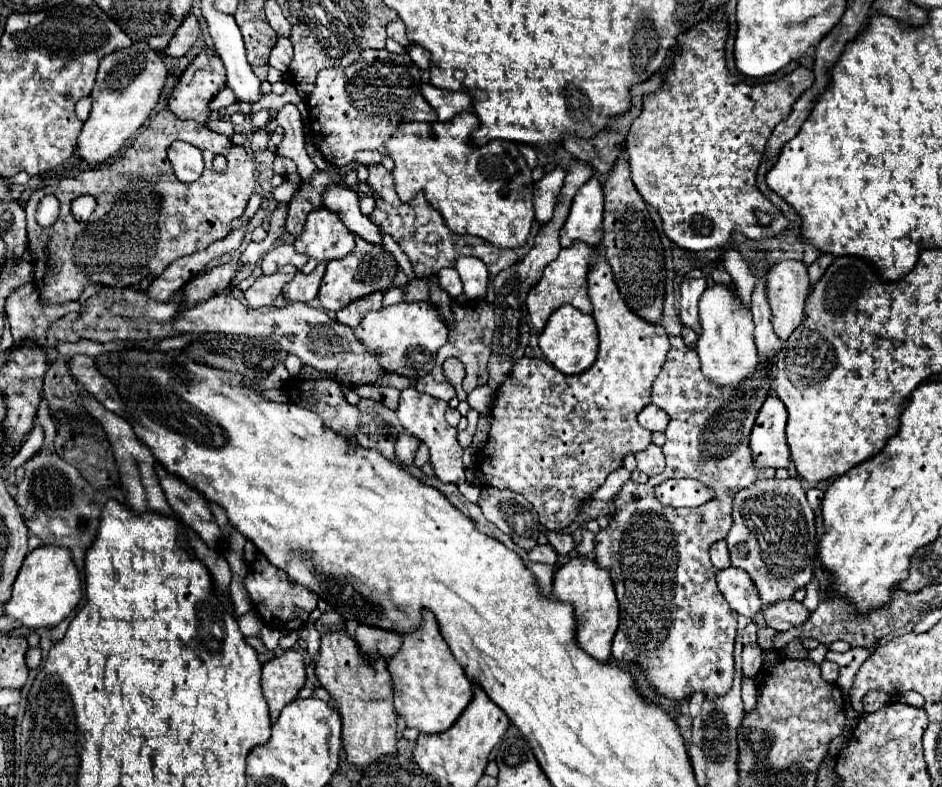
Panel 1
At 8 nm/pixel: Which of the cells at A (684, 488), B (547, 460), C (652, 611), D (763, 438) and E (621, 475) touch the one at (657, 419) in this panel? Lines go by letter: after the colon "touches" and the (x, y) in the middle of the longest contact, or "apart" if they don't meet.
A: apart
B: touches (638, 421)
C: touches (663, 410)
D: apart
E: apart

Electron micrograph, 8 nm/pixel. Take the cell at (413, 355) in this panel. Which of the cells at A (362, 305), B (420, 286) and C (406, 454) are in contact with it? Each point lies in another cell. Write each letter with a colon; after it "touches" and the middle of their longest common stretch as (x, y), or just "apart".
A: touches (366, 314)
B: touches (416, 300)
C: apart

